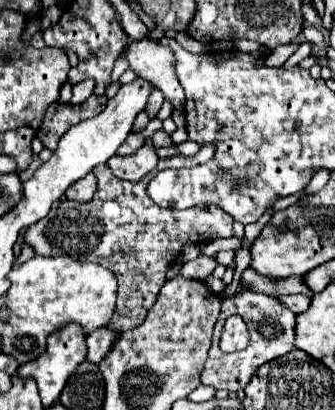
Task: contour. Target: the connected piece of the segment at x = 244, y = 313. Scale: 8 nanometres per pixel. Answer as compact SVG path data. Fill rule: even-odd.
M241 286L235 296L225 298L223 304L221 304L221 314L219 314L219 320L217 320L215 330L213 330L213 346L209 350L209 358L205 362L201 382L207 384L207 386L213 386L217 390L219 388L233 390L233 392L243 390L261 364L265 364L265 362L269 362L269 360L273 360L277 356L283 356L283 354L287 354L287 352L291 352L295 348L295 324L297 324L295 318L297 316L287 306L283 306L277 298L257 294L257 292L251 292L249 288ZM233 314L239 314L243 318L243 322L247 324L251 342L243 352L225 354L225 352L219 350L219 332L223 328L223 322Z

